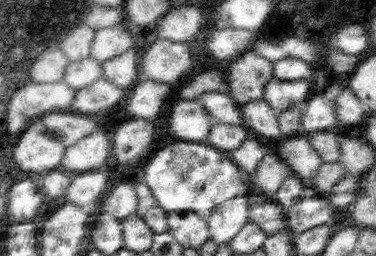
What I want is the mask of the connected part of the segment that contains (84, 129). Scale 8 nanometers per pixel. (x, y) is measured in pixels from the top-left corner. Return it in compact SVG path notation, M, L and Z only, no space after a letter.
M50 112L42 116L42 124L61 143L64 148L76 144L78 140L92 134L96 130L94 122L86 116L76 116L76 114L58 114Z

